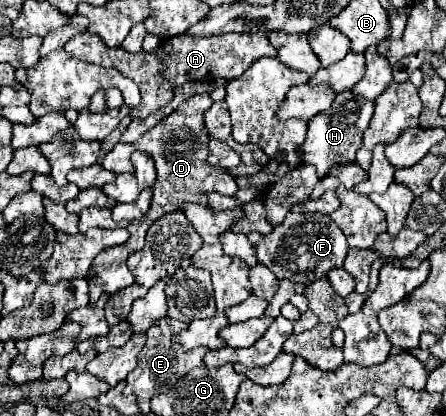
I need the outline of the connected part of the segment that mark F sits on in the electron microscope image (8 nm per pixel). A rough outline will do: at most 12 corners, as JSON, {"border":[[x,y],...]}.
{"border":[[293,214],[275,242],[251,242],[279,280],[343,264],[347,240],[325,214]]}

